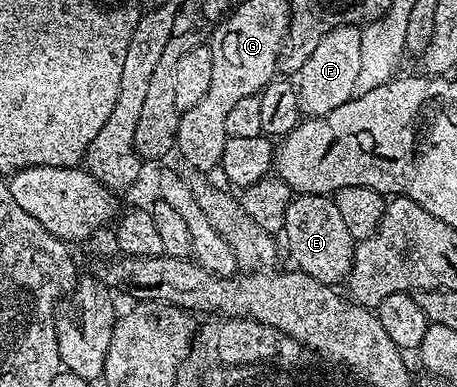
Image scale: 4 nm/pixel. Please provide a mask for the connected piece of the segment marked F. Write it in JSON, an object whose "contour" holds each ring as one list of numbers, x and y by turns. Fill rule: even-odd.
{"contour":[[343,25,325,33,319,45,297,73,297,87,302,109,312,117,326,115,350,101,361,76,361,34,358,26]]}

